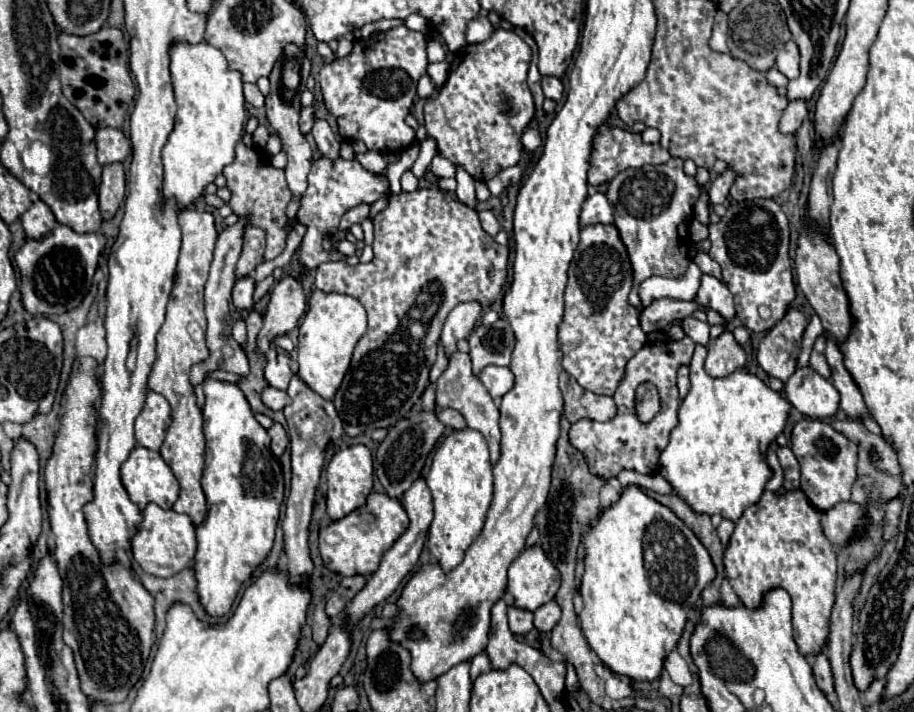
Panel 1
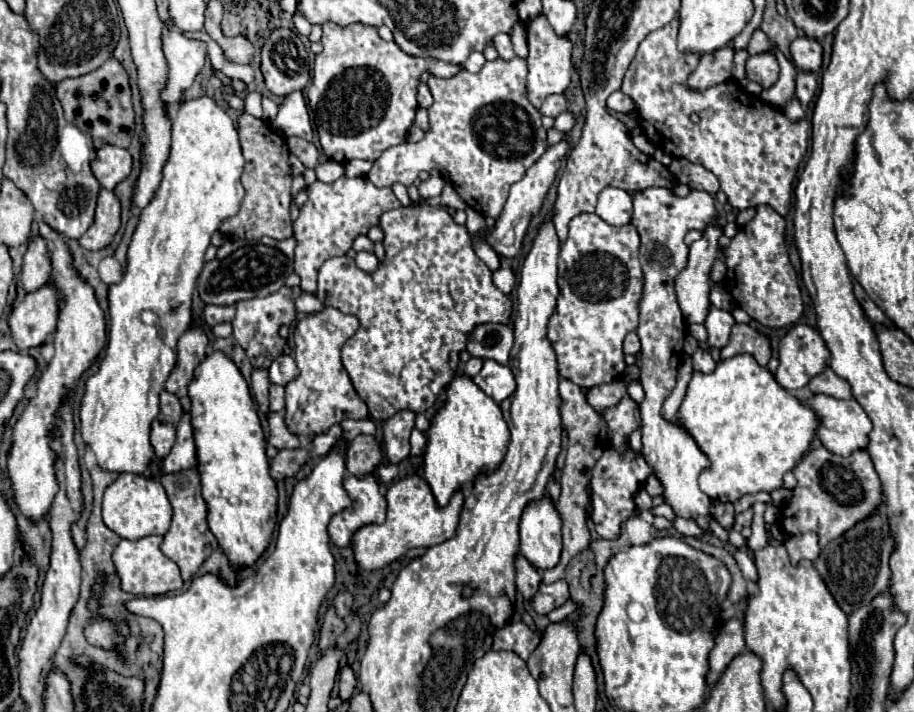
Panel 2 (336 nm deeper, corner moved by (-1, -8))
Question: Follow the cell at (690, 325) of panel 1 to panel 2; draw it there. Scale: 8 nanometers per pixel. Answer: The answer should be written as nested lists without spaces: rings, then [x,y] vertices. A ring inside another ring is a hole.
[[[702,348],[696,350],[692,360],[694,360],[694,370],[702,372],[702,374],[710,374],[716,368],[716,362],[712,360],[712,356],[706,350],[702,350]]]

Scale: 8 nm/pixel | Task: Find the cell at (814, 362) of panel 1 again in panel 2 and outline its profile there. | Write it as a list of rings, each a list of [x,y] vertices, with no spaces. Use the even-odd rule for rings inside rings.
[[[826,368],[822,374],[818,374],[816,378],[810,380],[810,390],[814,394],[828,394],[828,396],[834,396],[834,398],[842,398],[842,400],[848,400],[852,398],[852,390],[850,390],[850,384],[846,380],[842,380],[840,376],[836,376],[832,372],[832,368]]]

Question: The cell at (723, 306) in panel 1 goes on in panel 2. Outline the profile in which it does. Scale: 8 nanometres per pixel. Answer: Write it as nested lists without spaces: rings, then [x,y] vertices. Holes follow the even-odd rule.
[[[712,306],[704,326],[708,330],[708,344],[712,348],[722,350],[728,344],[728,340],[730,340],[730,328],[734,326],[734,318],[732,318],[730,312],[718,310],[718,308]]]

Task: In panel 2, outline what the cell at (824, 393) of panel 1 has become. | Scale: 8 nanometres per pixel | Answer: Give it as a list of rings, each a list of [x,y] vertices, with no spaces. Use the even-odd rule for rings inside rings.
[[[816,394],[812,400],[806,400],[804,404],[810,406],[812,410],[816,410],[818,416],[822,416],[822,422],[818,428],[818,438],[824,444],[824,448],[828,448],[832,454],[846,458],[852,452],[864,450],[868,446],[868,434],[872,430],[872,422],[854,398],[838,400],[838,398],[826,396],[826,394]]]

